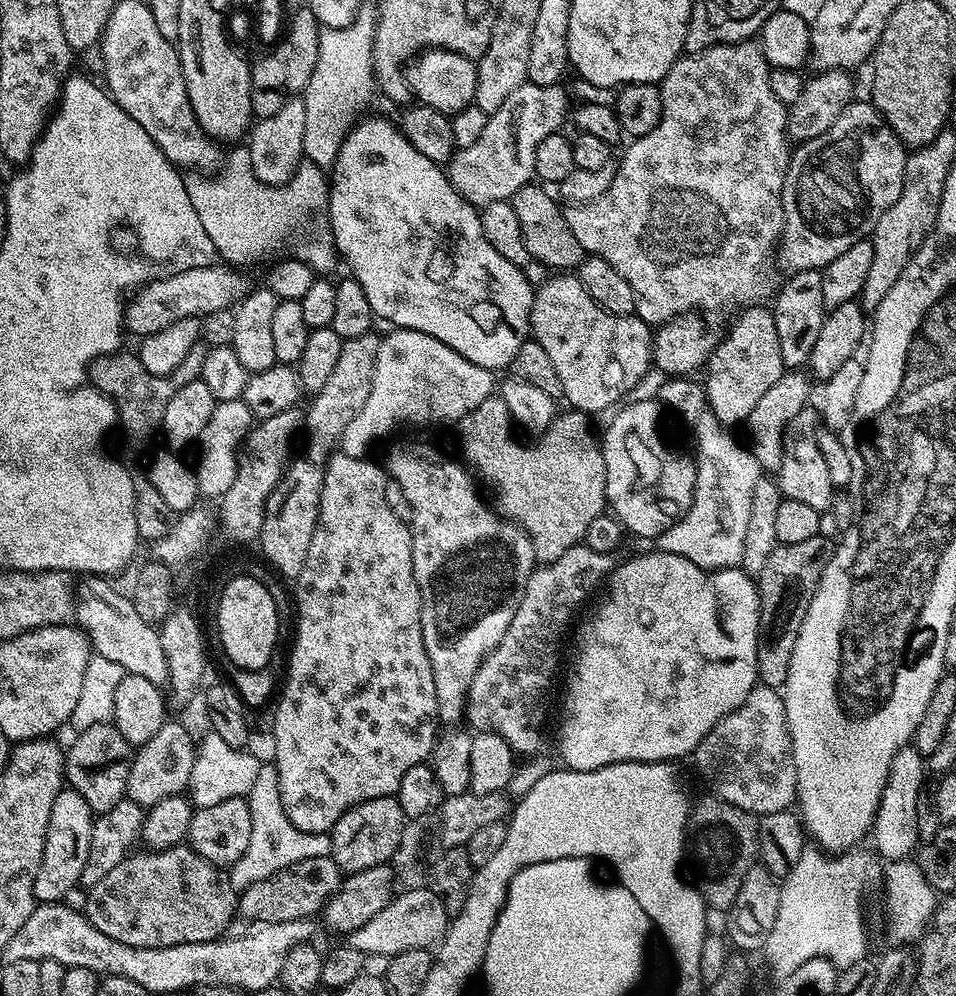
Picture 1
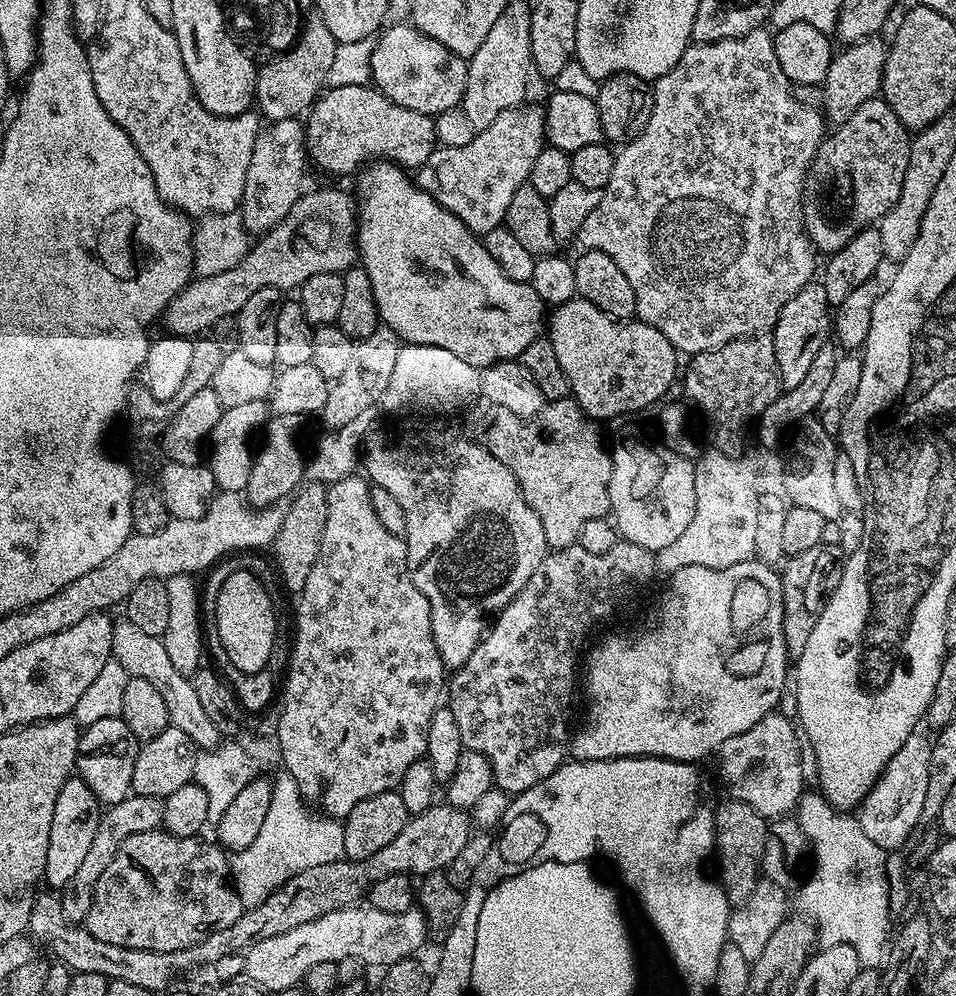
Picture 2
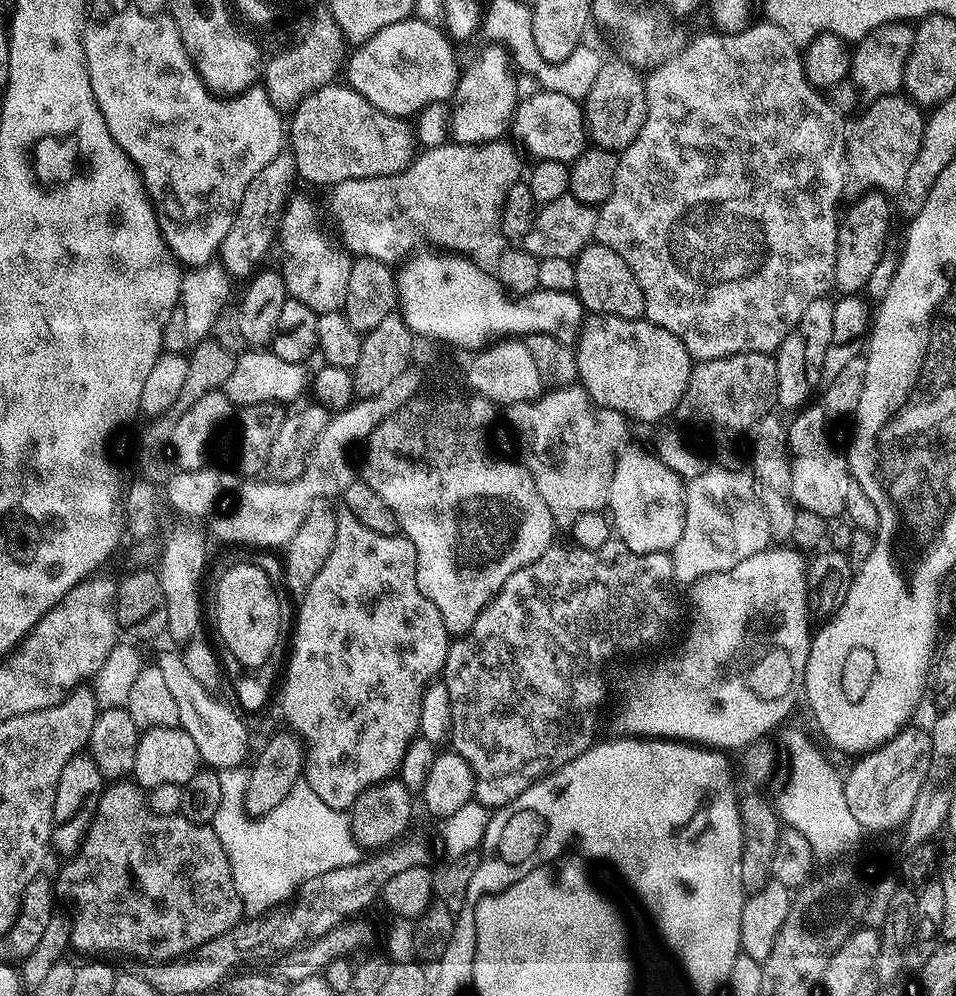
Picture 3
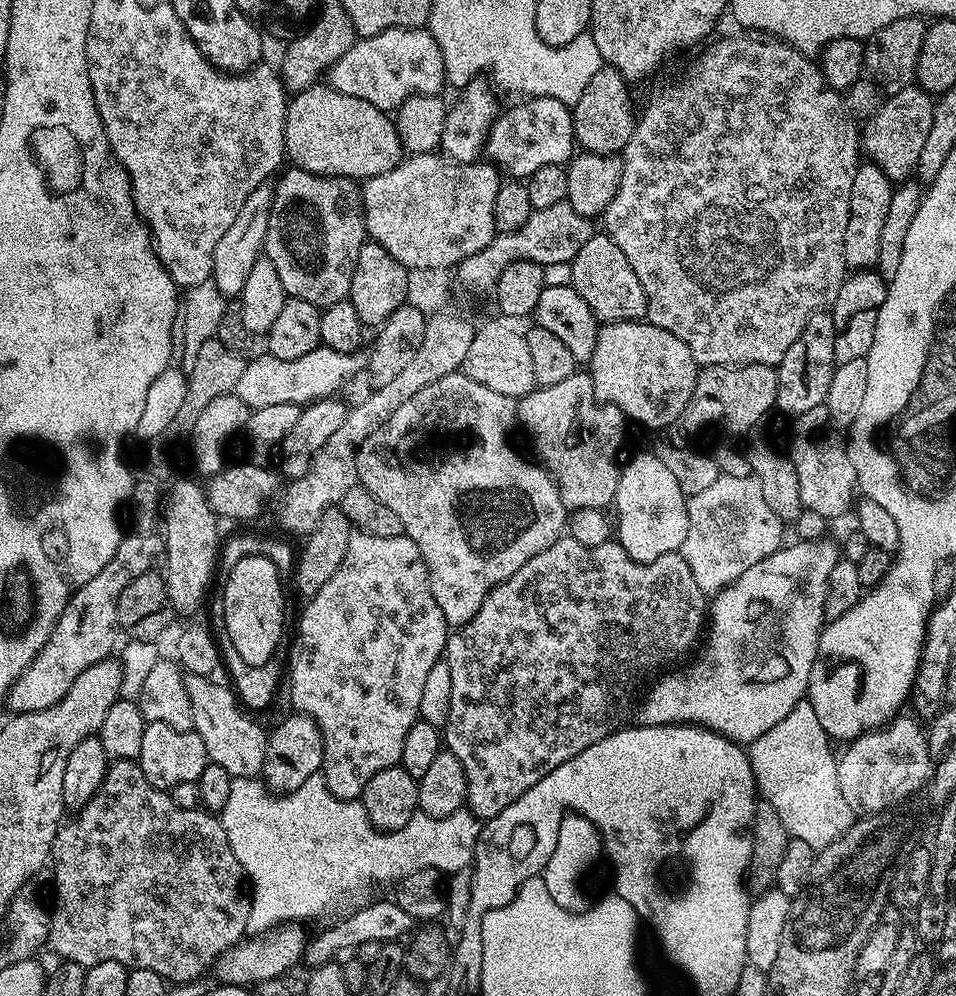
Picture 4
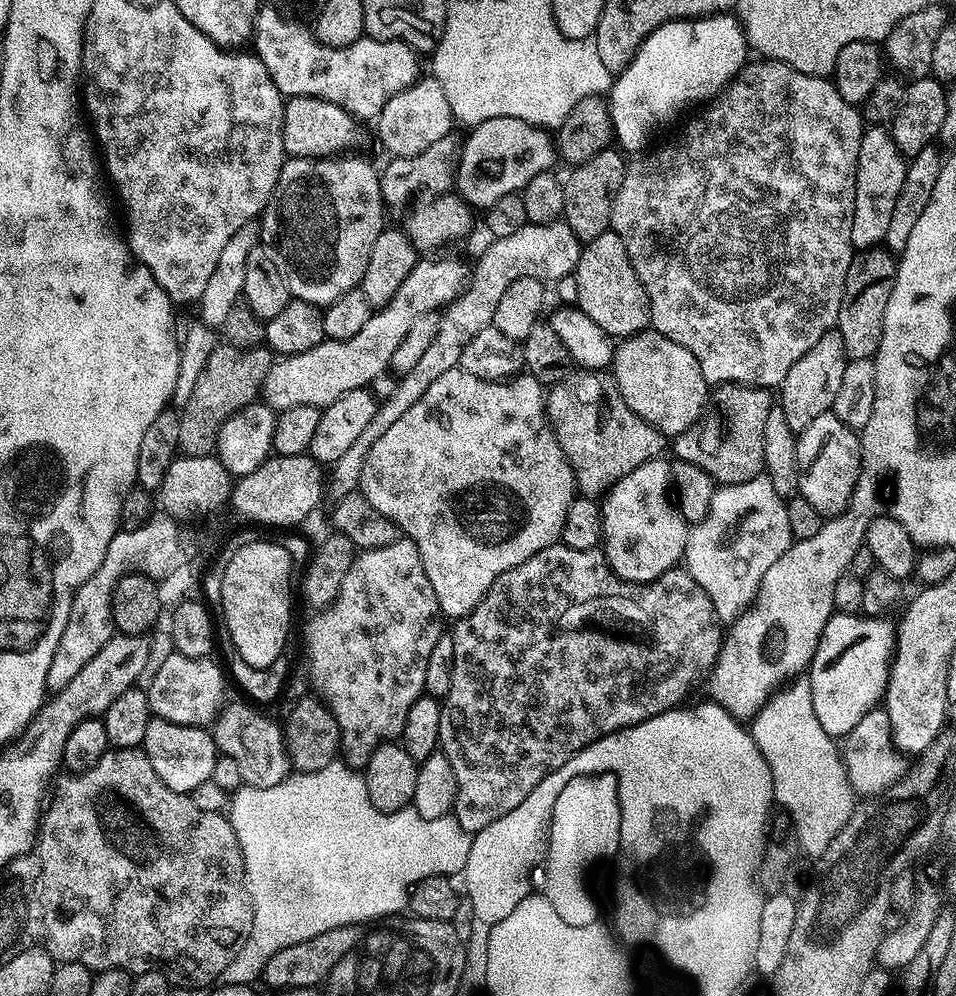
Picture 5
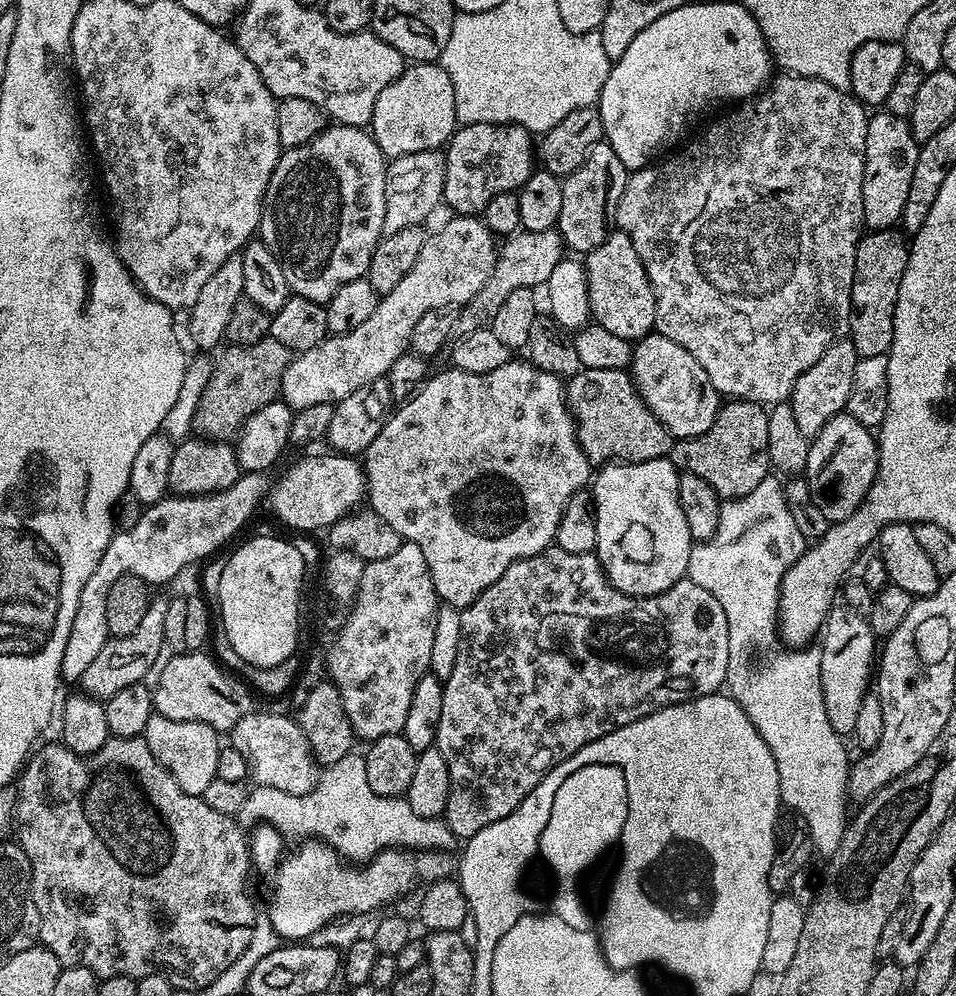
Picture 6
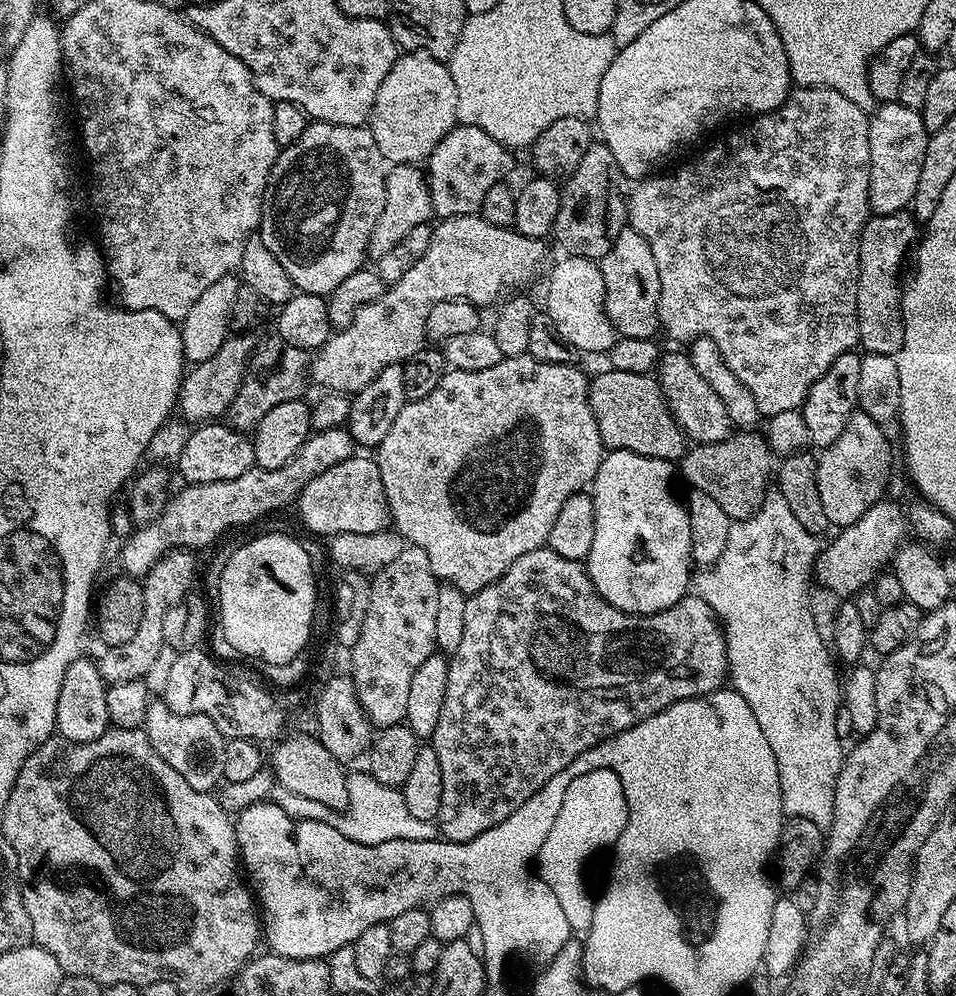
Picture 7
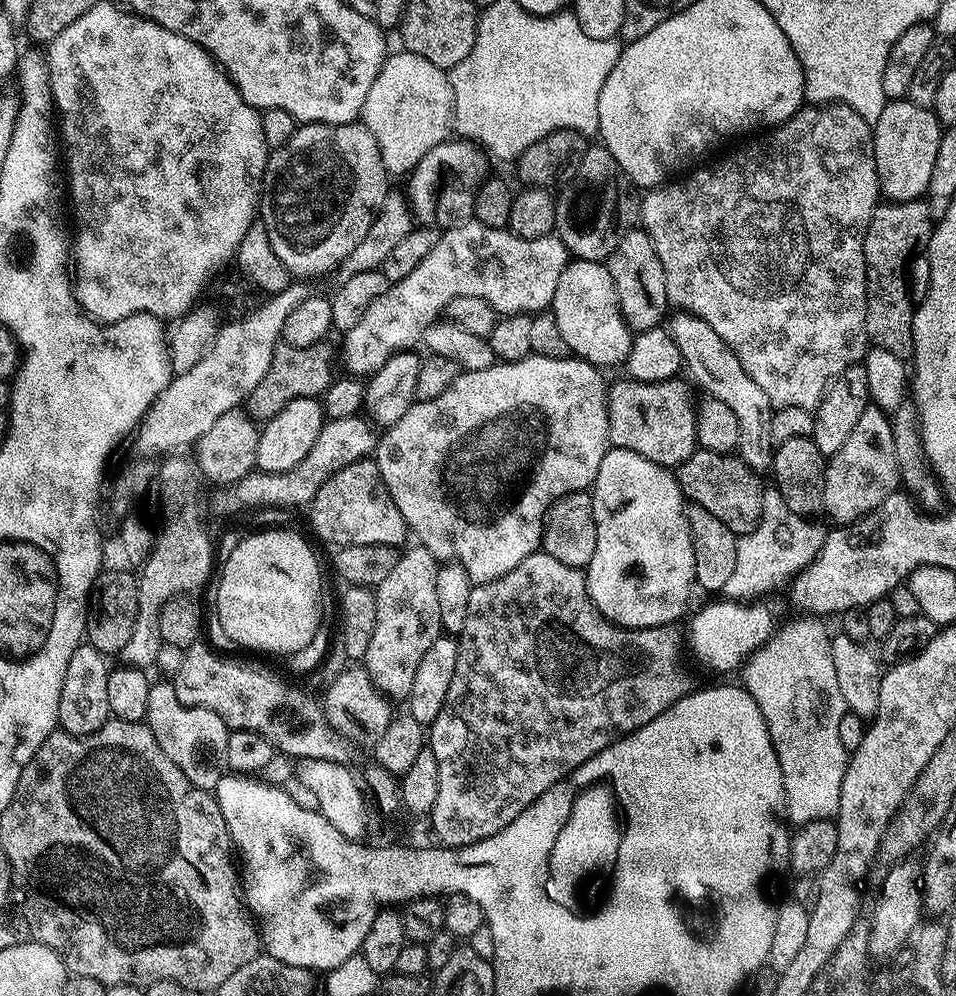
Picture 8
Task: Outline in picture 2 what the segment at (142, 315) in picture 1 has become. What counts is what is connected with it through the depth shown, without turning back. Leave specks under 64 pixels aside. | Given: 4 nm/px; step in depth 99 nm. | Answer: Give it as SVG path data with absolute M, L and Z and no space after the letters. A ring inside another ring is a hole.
M316 188L313 192L305 191L294 206L290 207L290 212L281 221L278 221L273 228L263 233L260 240L249 247L248 252L238 262L238 266L230 266L230 270L222 270L222 274L213 276L202 276L193 279L187 286L165 306L162 313L162 324L165 324L167 331L173 336L186 336L189 338L199 337L207 330L215 329L219 320L227 316L236 316L242 306L246 306L246 301L257 290L267 288L278 288L281 293L288 294L291 290L299 289L301 284L305 284L314 274L323 272L339 272L341 274L353 267L358 260L358 249L356 247L356 226L358 223L358 204L344 192L339 192L336 188Z

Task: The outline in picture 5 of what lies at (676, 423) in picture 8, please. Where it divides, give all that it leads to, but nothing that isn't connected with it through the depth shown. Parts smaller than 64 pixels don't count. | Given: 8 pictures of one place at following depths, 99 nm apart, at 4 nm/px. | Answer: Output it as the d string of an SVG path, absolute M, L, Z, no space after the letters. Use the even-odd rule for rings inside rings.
M573 370L569 372L566 378L562 378L547 389L546 411L548 425L552 427L558 446L562 446L562 454L570 462L572 472L576 476L579 495L593 498L603 497L619 480L626 478L630 470L638 470L638 466L651 460L661 459L665 455L664 433L650 426L650 422L646 422L641 416L634 414L630 406L626 406L622 394L616 389L615 380L607 371Z

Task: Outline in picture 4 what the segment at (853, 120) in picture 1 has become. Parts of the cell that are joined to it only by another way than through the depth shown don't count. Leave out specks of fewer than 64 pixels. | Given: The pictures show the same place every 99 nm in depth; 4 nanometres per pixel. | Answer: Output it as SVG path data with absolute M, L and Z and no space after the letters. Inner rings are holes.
M915 83L908 84L905 88L899 88L897 92L891 93L881 103L876 113L872 115L871 120L863 125L863 155L871 163L880 167L893 182L907 181L915 173L916 167L918 166L918 157L922 154L922 145L926 142L926 138L930 134L930 125L934 122L935 109L936 100L934 99L933 93L926 91L925 88L921 88Z

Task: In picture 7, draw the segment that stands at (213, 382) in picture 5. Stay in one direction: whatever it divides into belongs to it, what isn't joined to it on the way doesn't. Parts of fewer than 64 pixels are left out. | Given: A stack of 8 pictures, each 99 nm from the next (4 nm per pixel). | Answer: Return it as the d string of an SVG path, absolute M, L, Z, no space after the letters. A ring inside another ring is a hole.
M289 344L279 347L272 348L269 352L257 351L254 358L248 362L248 375L244 377L244 383L241 384L234 402L230 402L226 413L227 423L231 424L237 432L247 433L249 430L255 429L256 424L262 422L262 418L266 418L266 414L270 414L270 410L274 410L274 406L282 406L282 402L299 400L305 395L303 393L304 380L306 384L306 369L310 364L309 353Z

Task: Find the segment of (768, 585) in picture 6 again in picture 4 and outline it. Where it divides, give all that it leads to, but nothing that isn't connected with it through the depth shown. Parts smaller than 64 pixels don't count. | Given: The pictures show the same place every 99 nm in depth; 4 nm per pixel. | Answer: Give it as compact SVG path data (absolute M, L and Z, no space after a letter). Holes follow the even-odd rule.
M721 475L702 494L694 494L688 500L688 525L682 554L694 582L705 594L715 594L730 586L754 562L770 558L785 543L785 521L770 510L762 495L762 482L754 475ZM803 698L762 738L747 745L748 761L756 779L756 791L763 803L774 806L789 837L806 842L817 850L831 849L832 843L852 824L854 813L846 806L838 787L837 753L832 753L830 737L822 730L814 706Z

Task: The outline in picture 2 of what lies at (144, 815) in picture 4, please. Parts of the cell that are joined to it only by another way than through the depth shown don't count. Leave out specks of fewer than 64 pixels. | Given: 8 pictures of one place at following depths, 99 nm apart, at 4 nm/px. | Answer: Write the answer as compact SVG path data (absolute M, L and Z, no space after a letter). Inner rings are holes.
M163 827L146 830L142 834L130 834L118 854L98 878L94 886L94 898L87 901L86 927L94 938L117 946L134 947L136 950L170 952L186 950L215 931L233 926L246 911L238 898L232 882L230 856L219 843L200 840L199 835L175 836Z

